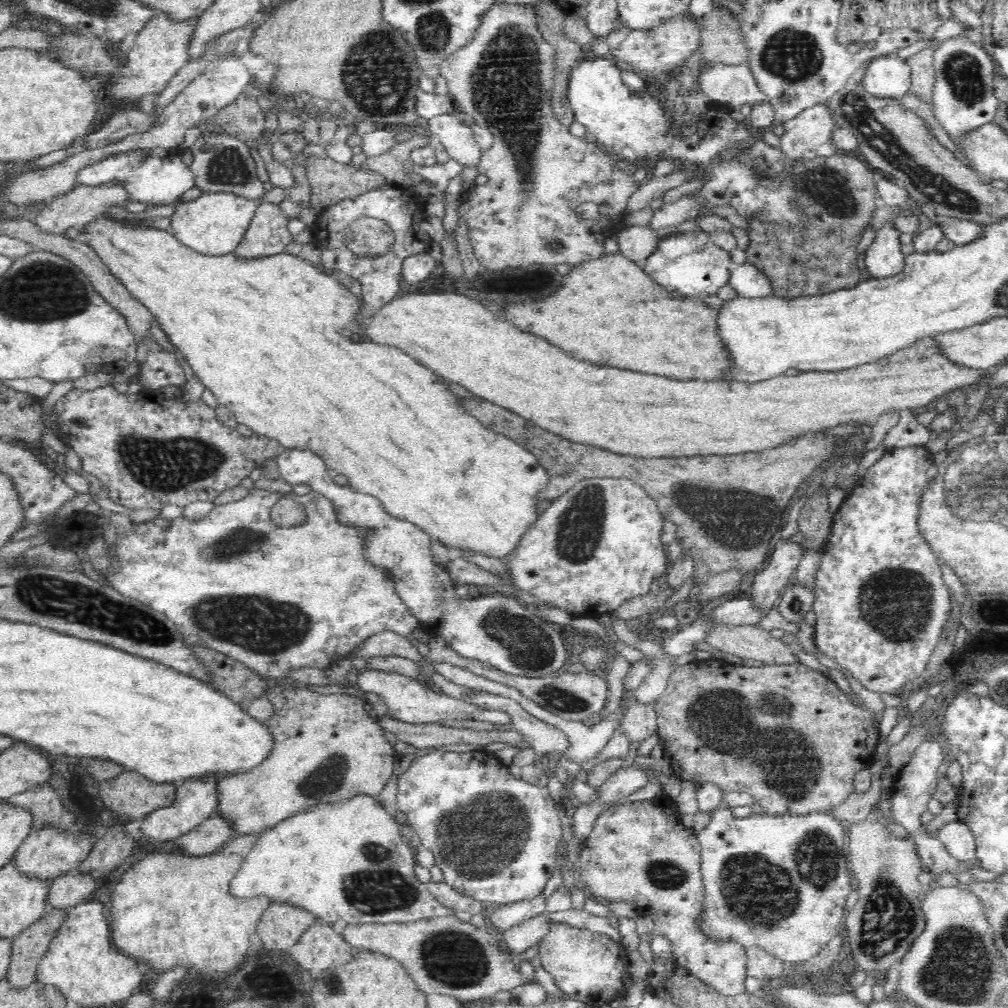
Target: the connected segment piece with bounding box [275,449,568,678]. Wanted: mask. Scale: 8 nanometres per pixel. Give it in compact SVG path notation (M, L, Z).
M286 449L282 451L282 454L278 454L275 460L280 471L280 478L293 485L310 486L310 490L323 494L330 499L330 502L333 502L333 510L337 511L337 520L340 524L362 529L364 557L368 559L368 563L384 569L384 573L392 577L396 595L404 601L404 605L418 619L420 624L418 634L423 634L426 638L434 635L442 637L444 643L460 656L490 664L492 668L514 676L534 678L558 674L558 671L562 669L568 656L564 645L564 638L567 634L559 633L554 624L537 612L537 608L527 606L516 597L500 596L498 592L498 596L482 596L482 612L468 610L468 608L480 608L480 604L472 604L472 600L460 600L456 596L457 584L451 579L449 572L432 559L431 536L427 532L413 522L394 518L388 514L375 496L356 493L349 484L338 485L338 482L334 482L334 474L330 468L327 468L325 460L311 450Z

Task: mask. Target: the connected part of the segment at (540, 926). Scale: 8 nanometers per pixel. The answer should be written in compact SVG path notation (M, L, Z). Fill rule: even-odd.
M542 912L516 926L510 926L499 936L510 952L521 954L528 948L538 945L542 938L550 932L551 924L546 913Z

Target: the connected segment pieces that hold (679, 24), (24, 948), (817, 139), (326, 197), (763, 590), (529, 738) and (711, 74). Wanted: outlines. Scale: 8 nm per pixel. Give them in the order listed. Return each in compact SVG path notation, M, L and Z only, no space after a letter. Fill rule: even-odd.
M687 13L663 21L660 26L648 30L634 30L623 26L612 31L606 38L608 56L626 62L631 69L646 81L648 77L662 77L678 67L700 44L700 29Z
M48 908L42 918L30 924L14 938L11 963L7 972L8 982L22 988L37 980L39 962L66 920L66 908Z
M818 103L806 108L783 124L781 151L788 161L800 160L804 152L816 151L821 144L830 142L836 124L827 103Z
M304 156L303 164L307 172L307 178L313 186L311 206L320 213L330 204L336 204L344 198L352 198L358 194L364 194L368 190L374 190L386 184L387 180L383 174L373 170L356 169L352 164L340 164L325 156Z
M779 538L776 539L776 549L769 558L768 566L761 569L759 574L754 577L751 591L747 594L753 597L753 601L759 606L759 608L763 608L763 610L771 610L773 608L776 600L782 596L784 588L789 586L790 576L794 574L794 570L796 570L796 567L799 565L799 562L803 557L803 550L803 544L800 545L796 544L796 542L783 542Z
M476 691L469 698L469 702L490 710L503 710L510 714L515 731L524 736L526 744L529 743L529 746L539 757L545 756L547 752L556 755L560 752L565 755L570 748L570 739L563 730L532 716L522 708L519 702L511 698Z
M707 62L691 92L707 96L714 104L731 109L767 100L766 95L758 88L747 62L740 62L738 65Z

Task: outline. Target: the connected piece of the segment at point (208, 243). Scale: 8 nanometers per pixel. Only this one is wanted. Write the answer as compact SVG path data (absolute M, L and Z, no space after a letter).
M206 193L170 209L170 230L180 243L196 253L220 256L233 253L258 208L260 201L250 200L232 193Z

